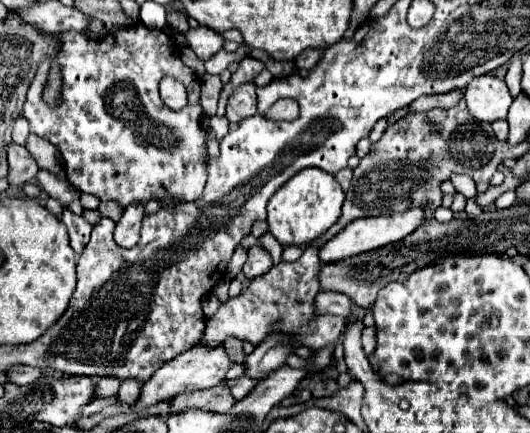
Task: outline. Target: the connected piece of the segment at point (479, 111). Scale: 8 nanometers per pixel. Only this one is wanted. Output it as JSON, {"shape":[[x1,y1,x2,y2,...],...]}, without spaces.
{"shape":[[489,73,475,77,465,87,465,101,471,117,477,117,485,123,493,123,499,119,507,119,507,111,513,103,513,97,505,81]]}

